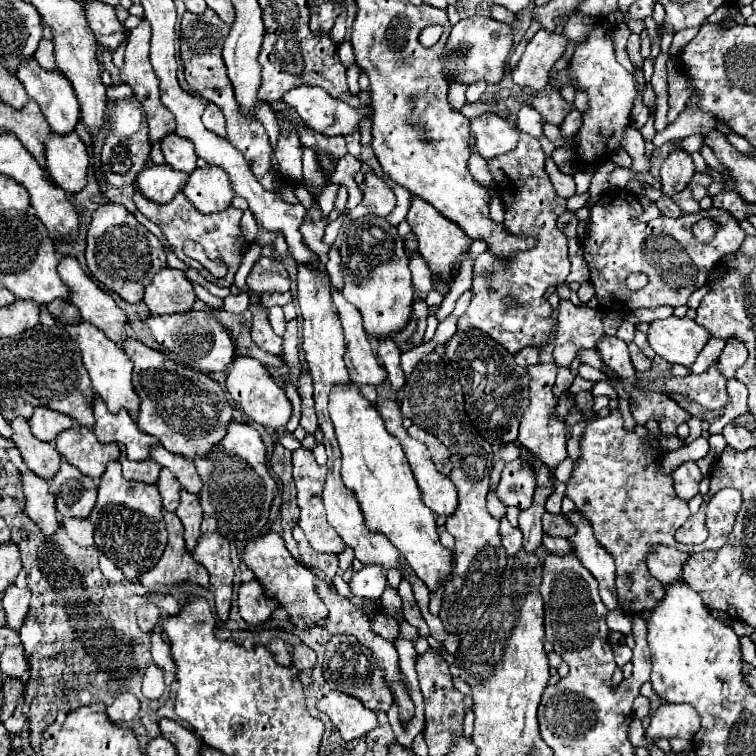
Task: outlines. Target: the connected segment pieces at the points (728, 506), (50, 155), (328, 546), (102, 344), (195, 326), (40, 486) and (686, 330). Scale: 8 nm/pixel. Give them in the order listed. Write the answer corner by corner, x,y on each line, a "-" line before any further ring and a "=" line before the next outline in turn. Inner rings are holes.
724,488
716,492
706,506
706,528
710,536
704,544
692,546
692,550
694,552
719,550
725,544
728,534
732,532
732,526
736,522
740,508
742,508
740,490
=
76,132
68,136
50,134
46,140
48,174
68,194
78,194
86,186
88,150
=
300,448
296,452
292,452
292,468
294,468
294,482
296,482
296,490
298,490
298,508
300,508
300,520
298,526
304,530
310,546
316,552
330,552
330,554
340,554
346,544
344,540
340,540
340,536
336,534
336,530
328,524
326,516
324,516
324,502
322,502
322,490
324,490
324,480
326,480
326,466
318,466
314,460
314,454
306,448
=
80,322
78,326
64,326
64,328
68,330
68,334
76,340
76,344
82,350
82,360
90,374
96,396
106,402
106,406
112,414
116,414
124,408
124,410
128,410
132,420
136,420
138,408
140,408
140,398
132,386
132,362
126,356
126,352
118,344
108,340
104,336
104,332
100,332
96,326
88,324
88,322
=
188,312
176,316
150,316
148,328
152,336
162,344
166,350
176,352
176,358
184,364
192,366
198,372
224,372
234,358
234,342
228,336
228,330
214,320
210,314
204,312
=
26,472
22,474
22,488
26,496
26,506
24,506
26,514
36,522
36,526
42,530
44,536
54,534
60,522
56,520
54,496
48,488
48,482
32,472
=
670,316
650,322
648,328
648,342
658,356
670,364
684,364
690,369
708,338
710,334
690,318

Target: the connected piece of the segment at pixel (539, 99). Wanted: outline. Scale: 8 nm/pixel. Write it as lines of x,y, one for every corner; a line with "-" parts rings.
548,84
544,89
534,93
530,88
524,87
515,93
515,98
522,105
528,103
534,110
540,112
540,116
554,126
562,126
564,118
574,108
561,96
559,90

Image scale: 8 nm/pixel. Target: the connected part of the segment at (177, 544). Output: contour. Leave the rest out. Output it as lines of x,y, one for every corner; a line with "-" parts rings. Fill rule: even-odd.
166,510
162,514
168,528
168,546
156,568
152,568
140,578
140,584
148,592
154,592
160,586
176,586
180,582
194,582
198,586
210,588
208,570
200,562
196,562
184,546
184,528
178,516

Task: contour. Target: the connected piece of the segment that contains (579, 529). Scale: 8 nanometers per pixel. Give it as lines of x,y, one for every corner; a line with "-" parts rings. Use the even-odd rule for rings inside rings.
572,512
566,518
576,526
576,534
570,538
570,542
576,546
580,562
600,582
600,598
606,608
616,610
616,568
612,556
606,554
606,550
596,542
590,522
580,512

